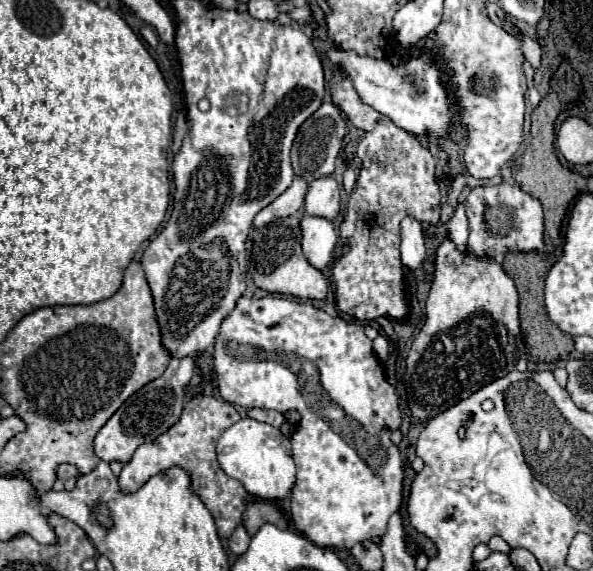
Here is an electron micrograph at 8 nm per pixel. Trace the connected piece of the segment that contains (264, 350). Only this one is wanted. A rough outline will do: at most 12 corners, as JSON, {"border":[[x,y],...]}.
{"border":[[241,297],[219,393],[299,411],[291,517],[323,547],[383,537],[401,425],[363,325]]}

